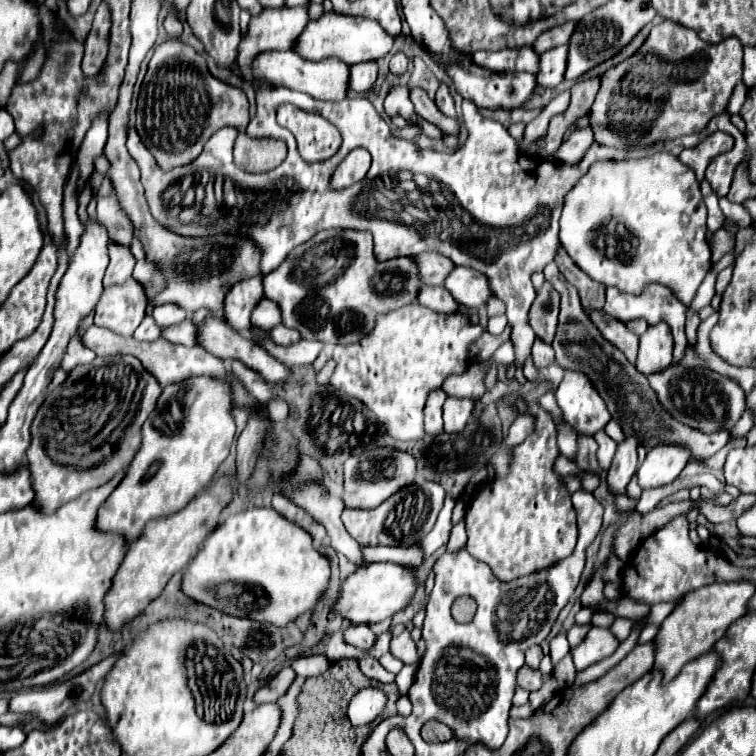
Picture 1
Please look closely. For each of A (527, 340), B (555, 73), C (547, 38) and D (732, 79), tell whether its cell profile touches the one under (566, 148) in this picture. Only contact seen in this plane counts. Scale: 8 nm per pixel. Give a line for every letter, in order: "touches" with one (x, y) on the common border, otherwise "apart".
A: touches (578, 159)
B: apart
C: apart
D: touches (592, 132)

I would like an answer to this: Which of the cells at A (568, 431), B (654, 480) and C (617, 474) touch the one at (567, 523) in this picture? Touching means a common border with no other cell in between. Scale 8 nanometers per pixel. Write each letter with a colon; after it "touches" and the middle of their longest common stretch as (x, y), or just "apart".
A: touches (556, 440)
B: apart
C: apart

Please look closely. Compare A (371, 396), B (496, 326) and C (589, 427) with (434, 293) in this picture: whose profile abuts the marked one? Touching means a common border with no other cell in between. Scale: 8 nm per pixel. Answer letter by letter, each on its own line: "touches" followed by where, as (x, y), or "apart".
A: touches (435, 309)
B: apart
C: apart

